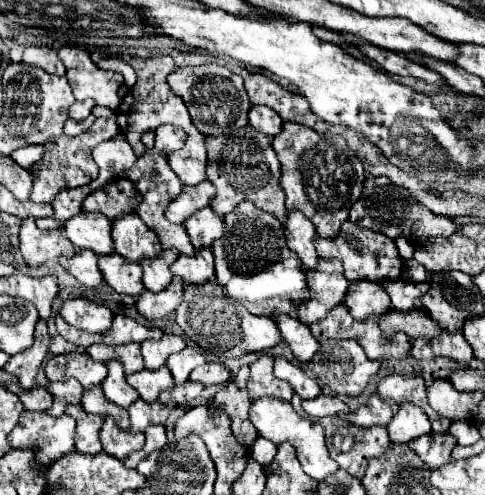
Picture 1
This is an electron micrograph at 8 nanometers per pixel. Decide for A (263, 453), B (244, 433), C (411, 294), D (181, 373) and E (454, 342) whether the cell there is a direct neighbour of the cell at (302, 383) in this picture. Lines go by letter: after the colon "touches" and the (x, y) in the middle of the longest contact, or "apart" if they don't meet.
A: apart
B: apart
C: apart
D: apart
E: apart

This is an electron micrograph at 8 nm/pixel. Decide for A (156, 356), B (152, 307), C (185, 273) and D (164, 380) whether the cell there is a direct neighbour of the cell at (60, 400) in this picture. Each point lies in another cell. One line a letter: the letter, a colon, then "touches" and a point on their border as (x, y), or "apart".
A: apart
B: apart
C: apart
D: apart

